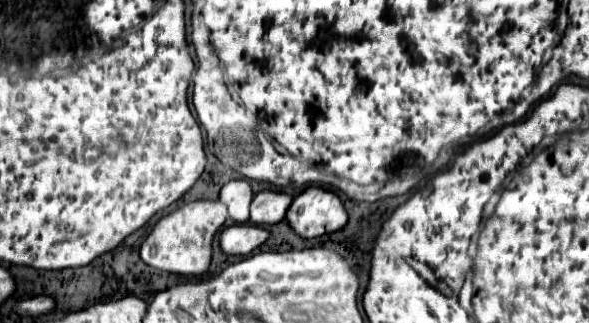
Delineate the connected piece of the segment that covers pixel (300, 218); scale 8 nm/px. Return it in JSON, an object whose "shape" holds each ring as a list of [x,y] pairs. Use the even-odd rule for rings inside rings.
{"shape":[[[309,187],[289,205],[287,223],[299,237],[313,239],[341,229],[347,223],[347,213],[335,193]]]}

